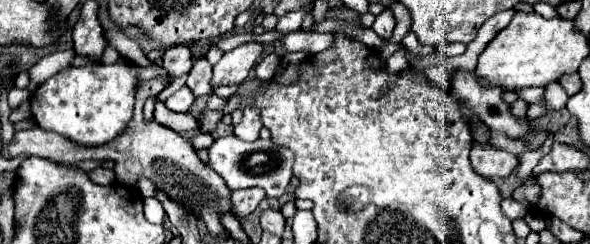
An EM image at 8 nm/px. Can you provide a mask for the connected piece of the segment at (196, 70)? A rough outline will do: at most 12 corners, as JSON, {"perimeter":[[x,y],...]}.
{"perimeter":[[199,56],[187,86],[199,98],[211,92],[211,64]]}

